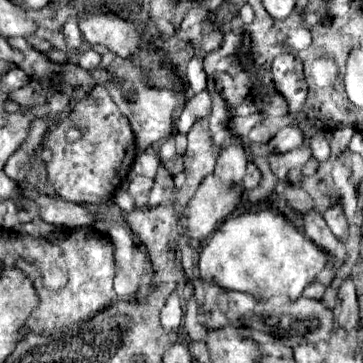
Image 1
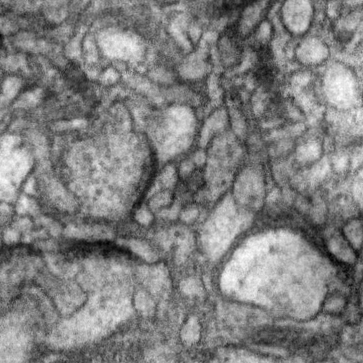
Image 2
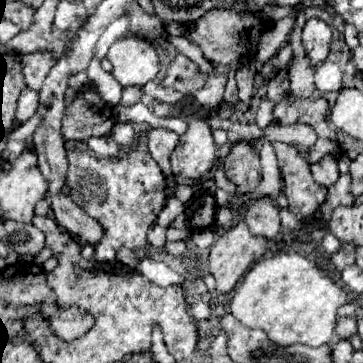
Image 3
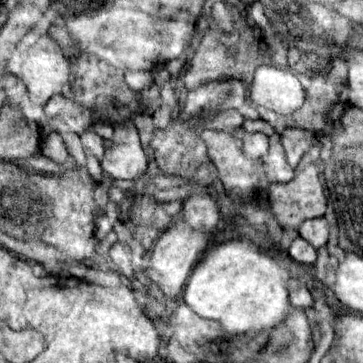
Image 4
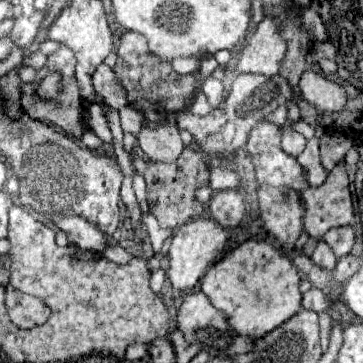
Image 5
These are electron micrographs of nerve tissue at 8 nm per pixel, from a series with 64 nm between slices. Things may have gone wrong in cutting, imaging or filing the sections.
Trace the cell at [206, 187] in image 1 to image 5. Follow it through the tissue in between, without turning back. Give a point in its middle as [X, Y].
[195, 246]

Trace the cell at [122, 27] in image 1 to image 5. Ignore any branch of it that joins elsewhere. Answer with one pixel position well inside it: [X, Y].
[83, 25]

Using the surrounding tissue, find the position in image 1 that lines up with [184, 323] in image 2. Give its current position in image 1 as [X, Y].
[164, 307]

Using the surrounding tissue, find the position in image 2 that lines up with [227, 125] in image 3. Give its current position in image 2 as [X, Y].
[210, 100]

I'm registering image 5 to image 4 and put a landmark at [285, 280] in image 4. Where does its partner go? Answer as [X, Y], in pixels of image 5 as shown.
[302, 283]

